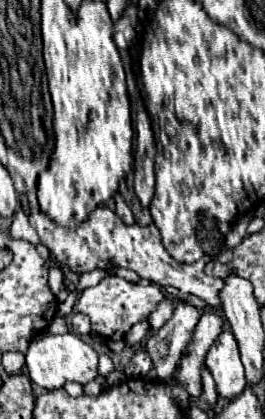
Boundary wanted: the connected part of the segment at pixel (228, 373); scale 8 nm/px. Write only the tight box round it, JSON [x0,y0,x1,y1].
[206,330,246,398]

